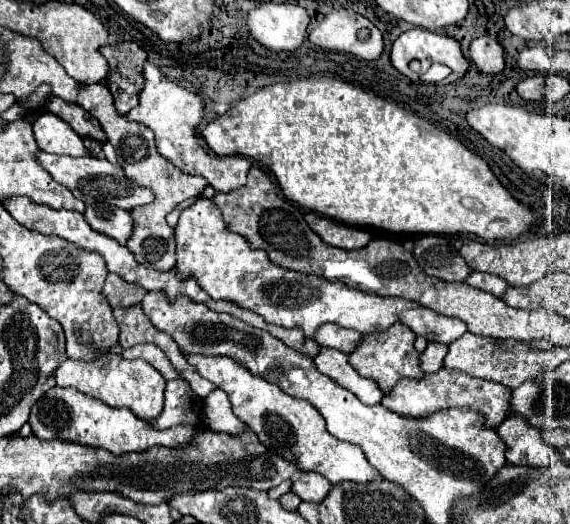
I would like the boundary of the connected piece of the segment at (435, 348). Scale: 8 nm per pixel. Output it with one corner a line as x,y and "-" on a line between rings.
430,342
428,348
420,354
420,366
426,374
438,372
444,366
444,356
448,354
448,346
440,342

